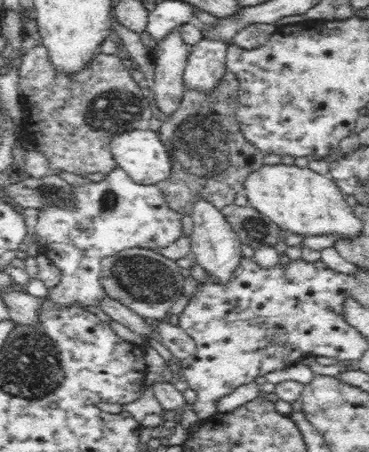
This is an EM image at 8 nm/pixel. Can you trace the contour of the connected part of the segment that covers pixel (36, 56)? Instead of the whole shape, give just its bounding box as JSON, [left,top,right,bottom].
[17,45,152,176]

